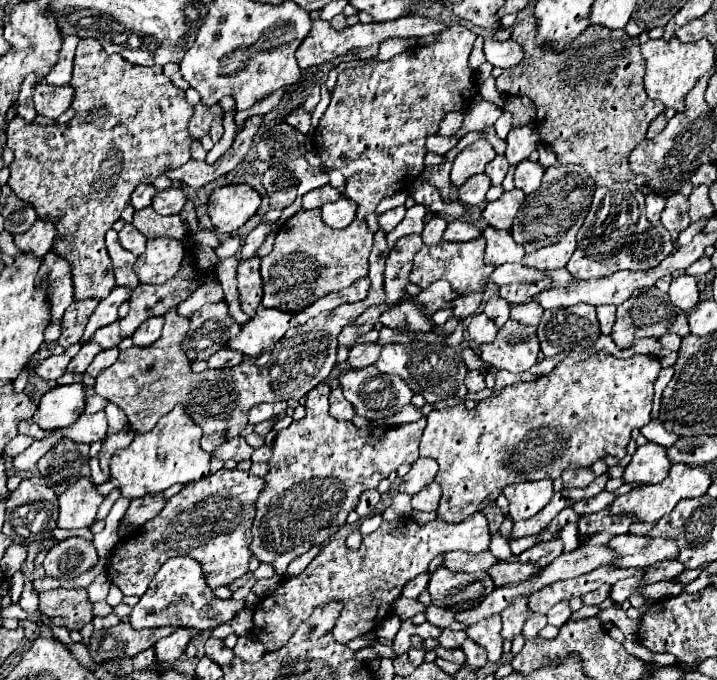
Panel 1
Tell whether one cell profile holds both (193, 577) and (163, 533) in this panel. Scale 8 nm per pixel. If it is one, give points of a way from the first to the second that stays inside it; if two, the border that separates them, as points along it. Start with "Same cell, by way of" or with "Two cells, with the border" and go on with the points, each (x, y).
Two cells, with the border (141, 598), (147, 591), (155, 574), (161, 569), (161, 566), (167, 560), (179, 556), (195, 559), (202, 568), (208, 587), (213, 589)

